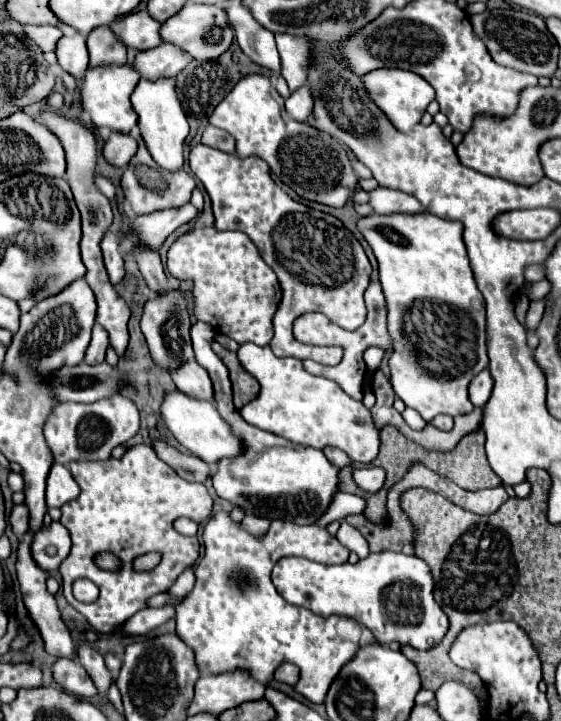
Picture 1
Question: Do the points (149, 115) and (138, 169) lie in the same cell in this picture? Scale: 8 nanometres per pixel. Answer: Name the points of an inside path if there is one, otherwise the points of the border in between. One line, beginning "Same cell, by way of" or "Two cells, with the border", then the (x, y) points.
Two cells, with the border (136, 131), (141, 135), (153, 160), (160, 167), (166, 168), (168, 171), (180, 171), (182, 169)

